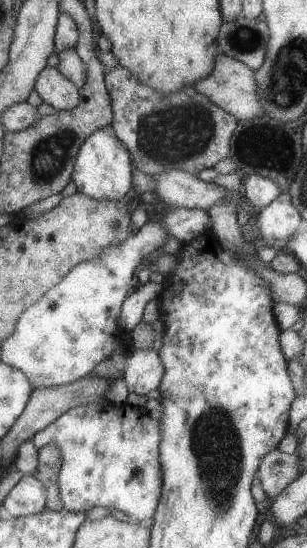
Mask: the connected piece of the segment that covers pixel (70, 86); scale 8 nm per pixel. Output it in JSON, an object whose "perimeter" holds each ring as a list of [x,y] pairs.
{"perimeter":[[[46,67],[35,82],[35,91],[43,103],[56,110],[71,111],[79,103],[79,88],[57,68]]]}

